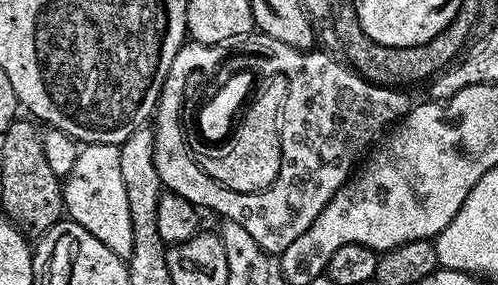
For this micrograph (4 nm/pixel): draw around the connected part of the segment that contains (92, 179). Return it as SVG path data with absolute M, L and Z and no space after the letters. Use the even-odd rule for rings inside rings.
M87 144L78 151L71 174L63 177L65 212L68 219L81 224L83 230L91 230L103 246L111 246L115 254L127 258L131 254L131 209L127 207L127 190L123 187L123 169L119 163L120 147L116 144Z

